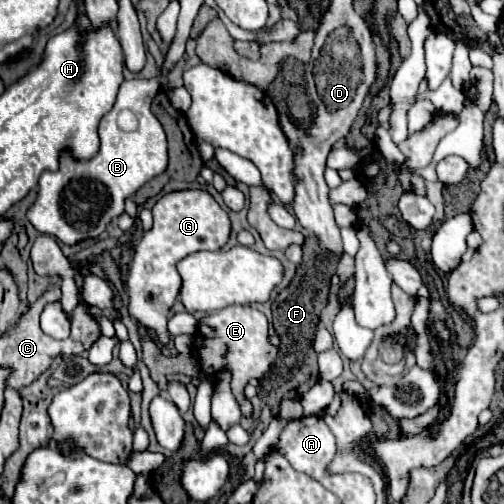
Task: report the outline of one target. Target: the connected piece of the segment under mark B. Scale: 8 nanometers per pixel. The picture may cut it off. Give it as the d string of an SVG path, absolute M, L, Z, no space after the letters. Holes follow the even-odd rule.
M160 77L124 81L112 111L108 111L98 125L98 155L90 161L78 163L68 153L64 153L60 157L60 169L56 173L44 171L40 175L38 197L26 213L28 221L36 227L36 231L56 237L64 245L76 245L80 241L94 239L106 231L108 223L112 223L124 213L124 203L128 197L134 197L142 185L166 171L166 135L160 121L150 111L150 103L158 89ZM78 179L92 179L102 185L70 185ZM84 215L88 215L90 221L86 221Z

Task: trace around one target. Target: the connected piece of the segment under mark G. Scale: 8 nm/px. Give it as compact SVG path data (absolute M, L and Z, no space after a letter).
M202 189L164 195L154 205L152 215L154 227L144 233L134 247L126 289L130 297L132 319L152 331L156 335L156 341L168 343L168 311L176 303L182 287L176 263L196 251L220 251L230 237L230 219L224 209L220 209L220 205L210 197L210 193Z

